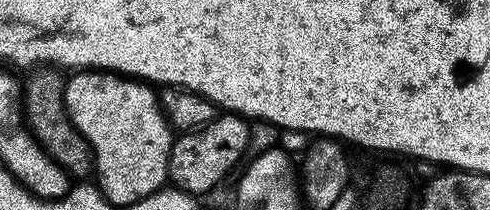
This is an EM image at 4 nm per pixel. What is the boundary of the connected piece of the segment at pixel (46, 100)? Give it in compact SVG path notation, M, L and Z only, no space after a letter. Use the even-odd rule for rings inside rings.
M41 66L28 73L29 81L23 84L23 115L33 139L42 150L73 178L85 178L94 171L93 149L83 138L83 134L73 124L65 105L66 77L56 67Z

